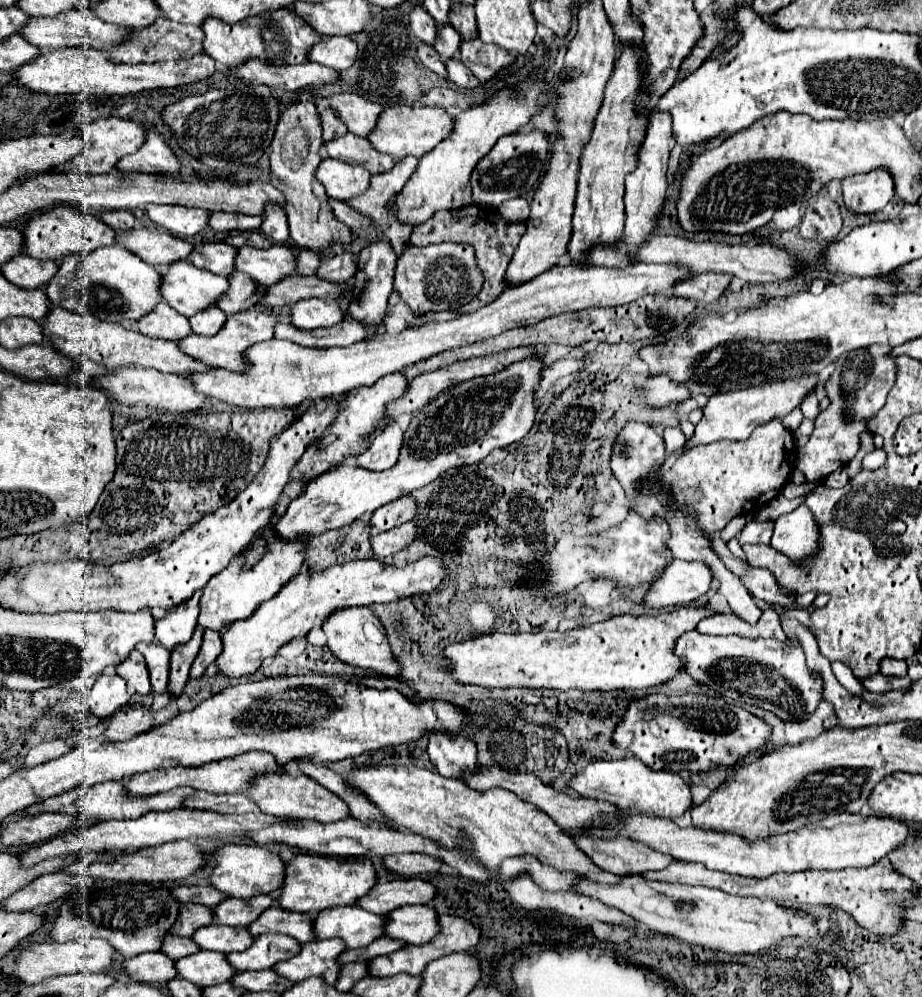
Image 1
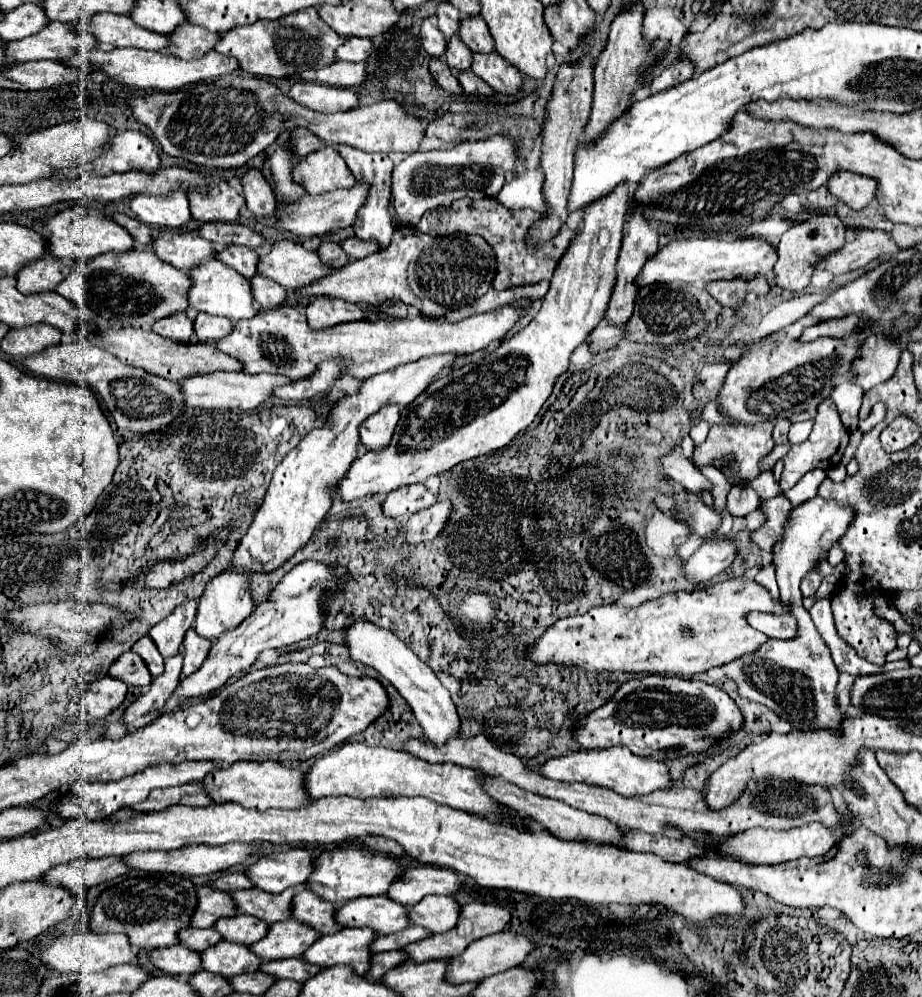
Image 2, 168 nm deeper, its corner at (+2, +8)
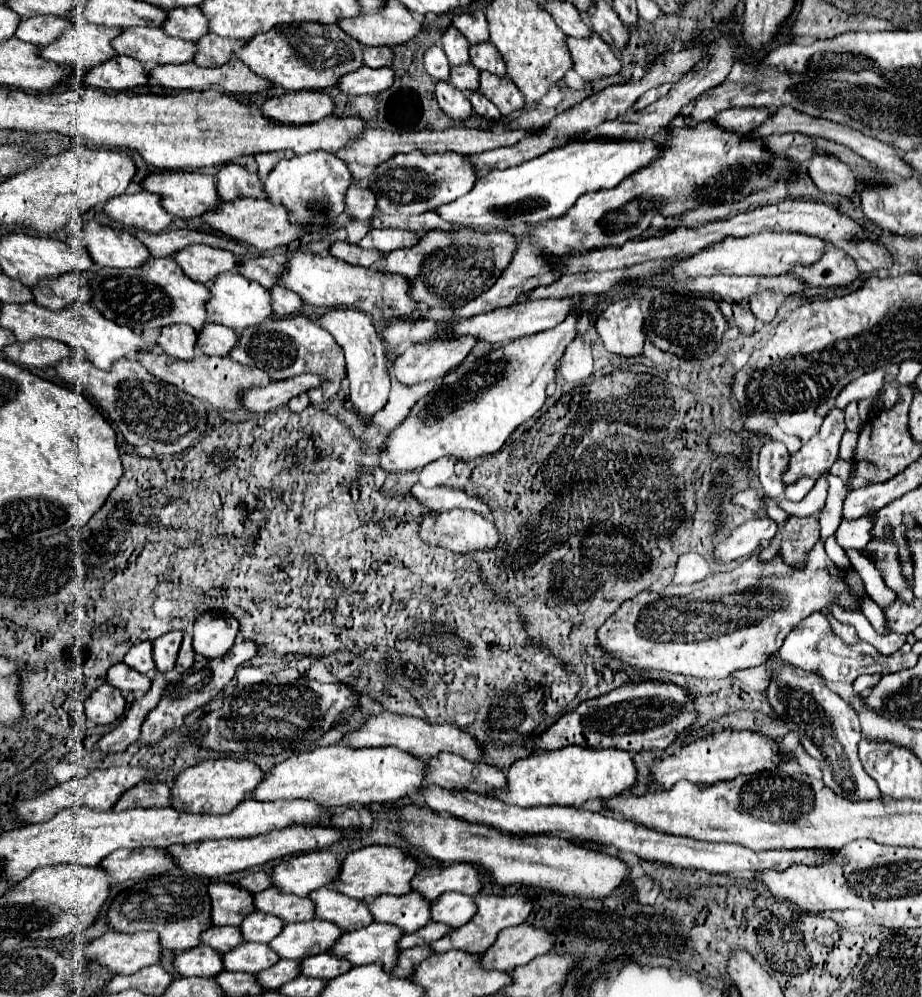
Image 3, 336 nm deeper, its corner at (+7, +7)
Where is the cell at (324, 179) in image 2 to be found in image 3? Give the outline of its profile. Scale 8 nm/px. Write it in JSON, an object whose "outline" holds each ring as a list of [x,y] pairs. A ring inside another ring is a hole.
{"outline":[[[311,152],[295,156],[291,160],[281,160],[263,182],[263,192],[271,204],[287,208],[289,222],[307,228],[307,232],[317,232],[333,226],[335,218],[343,214],[343,194],[351,182],[347,164],[331,152]]]}

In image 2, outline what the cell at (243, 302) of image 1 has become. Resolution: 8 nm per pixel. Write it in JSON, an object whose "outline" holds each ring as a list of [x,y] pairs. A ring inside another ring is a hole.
{"outline":[[[254,275],[250,279],[250,287],[252,287],[252,297],[258,307],[272,309],[286,299],[286,289],[278,285],[276,281],[262,277],[262,275]]]}

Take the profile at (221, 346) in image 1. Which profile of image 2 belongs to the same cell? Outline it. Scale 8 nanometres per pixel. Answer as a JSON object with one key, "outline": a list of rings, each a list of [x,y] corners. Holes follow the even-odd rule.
{"outline":[[[280,305],[276,309],[262,309],[256,313],[256,317],[238,321],[228,337],[216,341],[216,347],[222,353],[242,361],[244,373],[274,373],[286,375],[290,379],[312,375],[318,363],[332,357],[346,357],[352,361],[346,371],[364,381],[370,375],[394,369],[396,365],[418,361],[422,357],[444,353],[466,355],[486,349],[490,343],[502,341],[502,337],[522,315],[524,311],[516,311],[506,305],[496,311],[472,315],[458,323],[414,317],[396,321],[356,321],[316,331],[308,327],[304,311],[290,305]]]}

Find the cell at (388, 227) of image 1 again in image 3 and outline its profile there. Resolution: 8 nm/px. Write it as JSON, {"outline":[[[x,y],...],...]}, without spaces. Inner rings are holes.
{"outline":[[[237,198],[231,202],[219,202],[219,210],[211,210],[201,216],[205,224],[209,224],[211,230],[217,230],[237,242],[245,242],[249,246],[255,246],[257,250],[271,250],[277,246],[285,246],[293,240],[297,240],[305,230],[301,226],[287,222],[287,210],[283,206],[273,206],[267,200],[253,200],[253,198]]]}

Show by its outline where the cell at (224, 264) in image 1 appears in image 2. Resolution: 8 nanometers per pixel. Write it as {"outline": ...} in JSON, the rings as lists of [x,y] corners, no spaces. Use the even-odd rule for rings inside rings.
{"outline":[[[228,245],[216,251],[216,259],[226,263],[228,267],[240,271],[246,279],[250,279],[256,273],[256,261],[258,255],[256,251],[244,247],[244,245]]]}

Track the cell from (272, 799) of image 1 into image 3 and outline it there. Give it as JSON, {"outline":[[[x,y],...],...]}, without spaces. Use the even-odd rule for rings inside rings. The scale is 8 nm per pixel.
{"outline":[[[211,758],[203,760],[187,770],[183,770],[171,788],[171,808],[183,810],[183,812],[195,812],[195,814],[227,814],[231,812],[239,802],[249,798],[249,792],[263,780],[263,772],[245,758]]]}

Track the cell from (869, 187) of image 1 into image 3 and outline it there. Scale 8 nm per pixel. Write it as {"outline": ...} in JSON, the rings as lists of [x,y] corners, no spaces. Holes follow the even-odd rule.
{"outline":[[[813,152],[809,160],[809,176],[823,192],[835,192],[841,196],[853,196],[855,192],[855,176],[847,164],[827,152]]]}

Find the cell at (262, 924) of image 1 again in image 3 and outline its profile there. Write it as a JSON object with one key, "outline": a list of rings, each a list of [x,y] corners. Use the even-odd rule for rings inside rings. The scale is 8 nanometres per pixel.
{"outline":[[[333,886],[313,890],[309,894],[309,898],[317,906],[319,920],[333,922],[347,932],[369,926],[373,922],[371,912],[367,910],[365,902],[359,902],[355,898],[347,898],[345,894],[339,894]]]}

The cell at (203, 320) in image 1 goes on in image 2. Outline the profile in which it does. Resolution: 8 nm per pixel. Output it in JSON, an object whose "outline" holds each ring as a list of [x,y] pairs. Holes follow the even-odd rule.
{"outline":[[[198,313],[194,319],[194,333],[200,341],[218,341],[232,331],[232,321],[226,317],[212,317],[208,313]]]}

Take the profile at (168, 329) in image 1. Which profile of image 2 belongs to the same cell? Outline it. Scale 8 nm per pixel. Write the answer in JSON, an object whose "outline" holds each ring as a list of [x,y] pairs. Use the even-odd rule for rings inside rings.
{"outline":[[[176,313],[176,315],[168,315],[162,317],[160,321],[154,321],[152,331],[172,339],[172,341],[190,341],[194,329],[192,329],[192,321],[188,319],[186,313]]]}

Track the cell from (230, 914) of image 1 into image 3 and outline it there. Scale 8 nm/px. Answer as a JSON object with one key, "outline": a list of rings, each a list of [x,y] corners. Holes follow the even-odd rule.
{"outline":[[[277,886],[255,894],[255,908],[279,916],[283,922],[303,922],[315,918],[315,904],[309,898],[283,894]]]}

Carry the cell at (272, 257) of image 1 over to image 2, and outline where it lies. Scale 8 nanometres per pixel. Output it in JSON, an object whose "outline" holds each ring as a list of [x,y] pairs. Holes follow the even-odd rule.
{"outline":[[[290,239],[276,241],[266,255],[260,255],[256,269],[260,275],[270,277],[288,291],[304,287],[332,273],[330,267],[324,267],[320,263],[316,253]]]}

